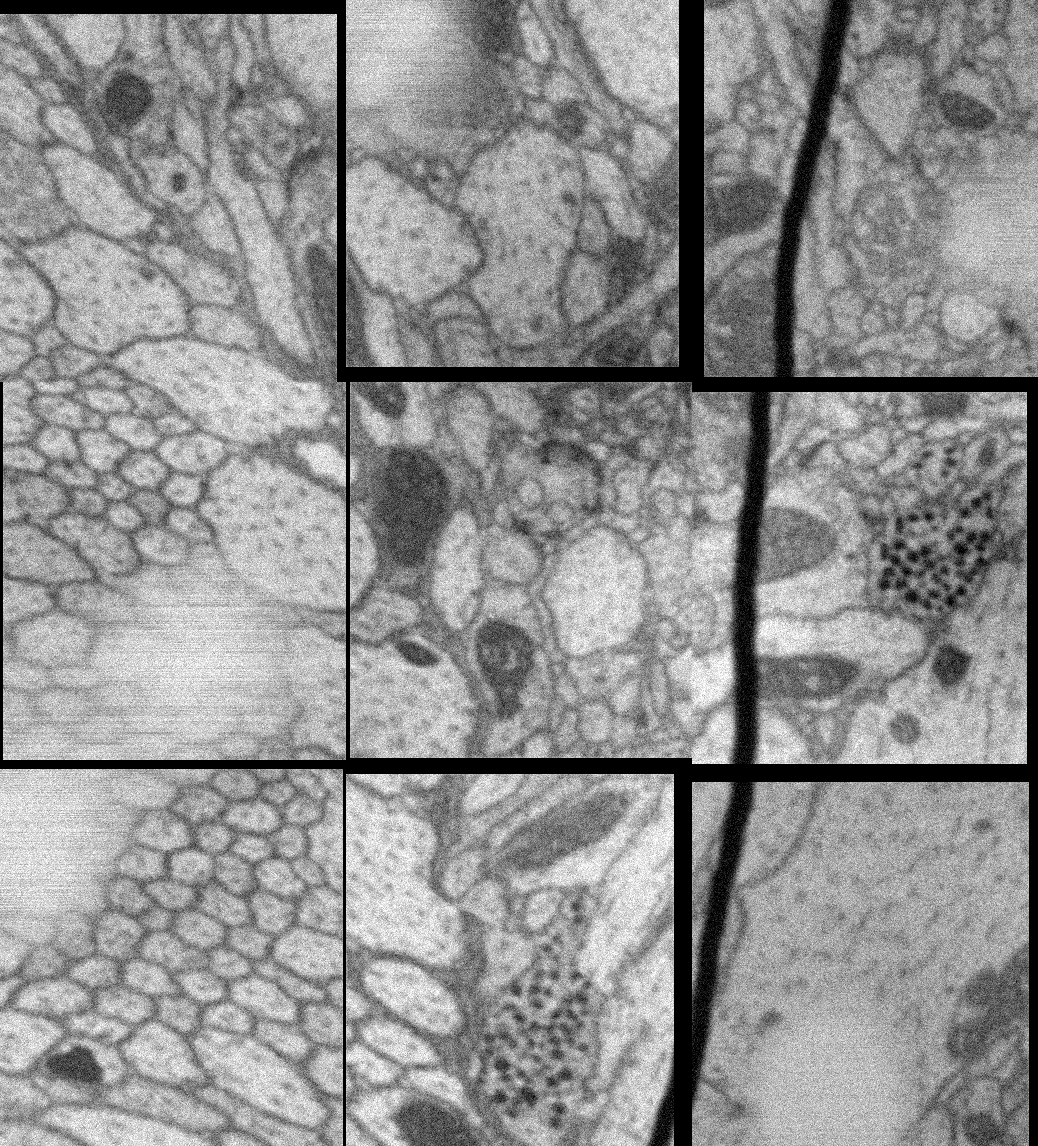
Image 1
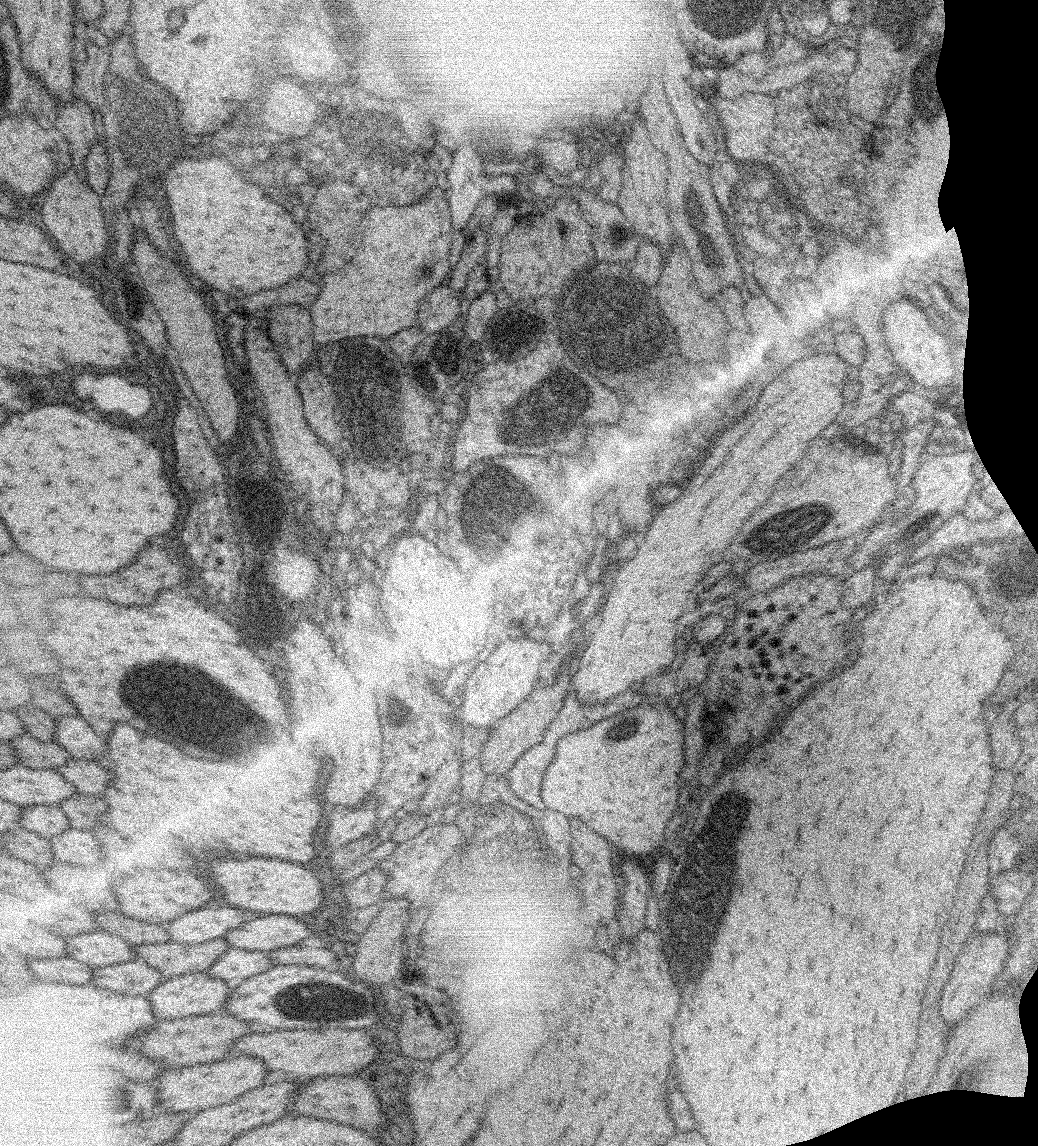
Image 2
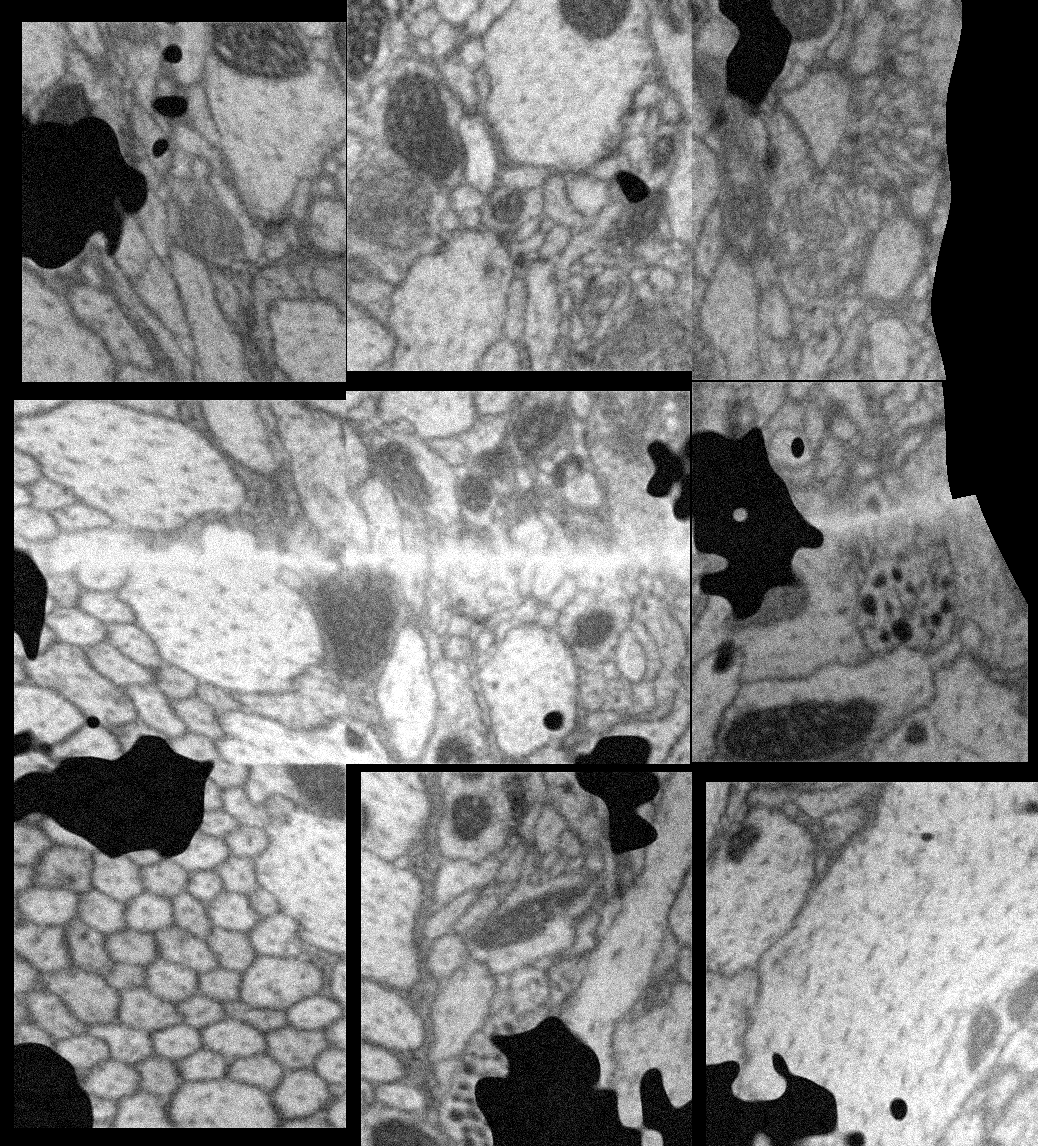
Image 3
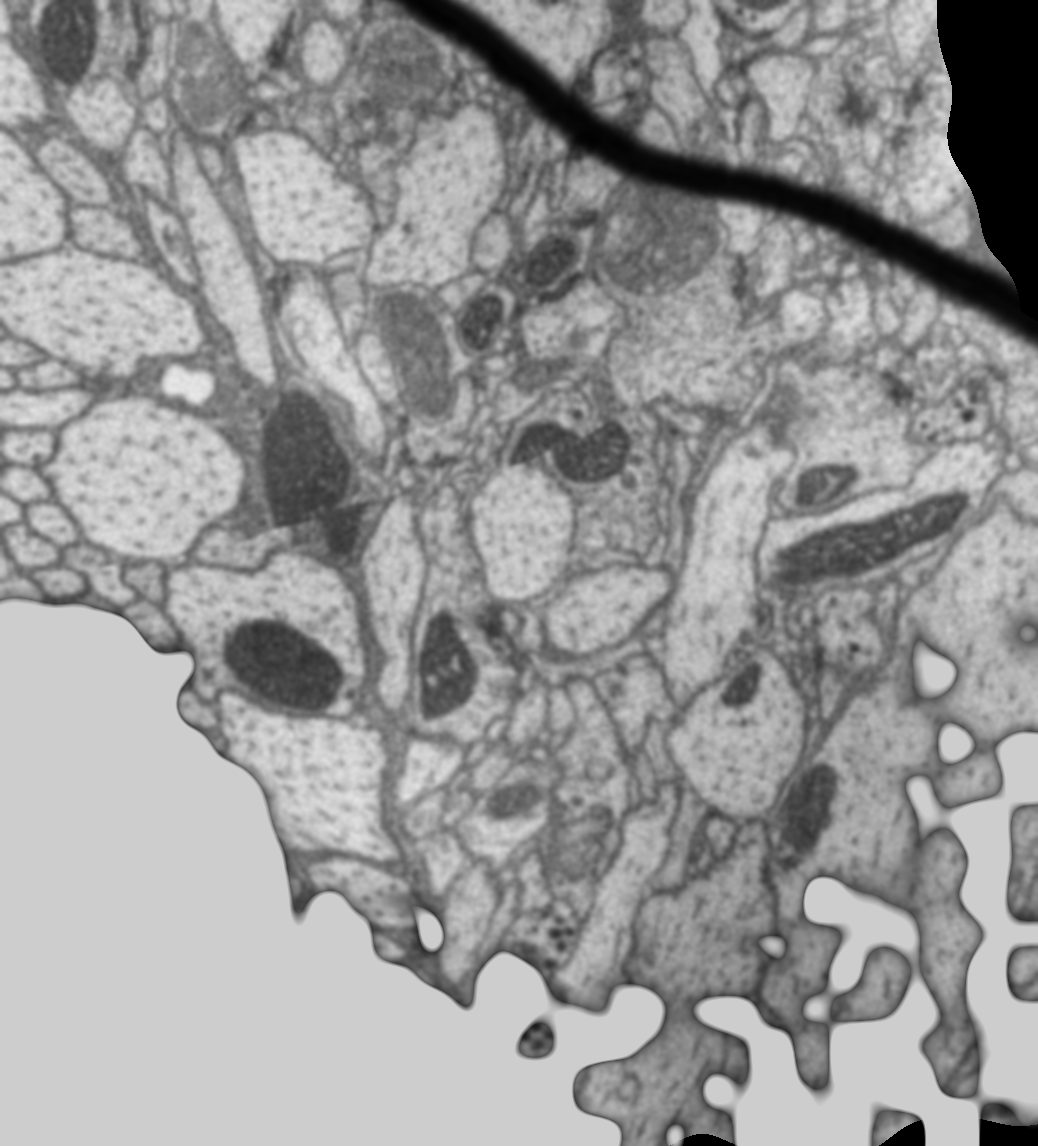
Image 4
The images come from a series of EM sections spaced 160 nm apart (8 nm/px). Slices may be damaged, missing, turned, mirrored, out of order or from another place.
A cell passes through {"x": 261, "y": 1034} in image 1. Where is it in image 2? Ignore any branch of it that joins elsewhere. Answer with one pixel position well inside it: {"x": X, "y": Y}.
{"x": 131, "y": 978}

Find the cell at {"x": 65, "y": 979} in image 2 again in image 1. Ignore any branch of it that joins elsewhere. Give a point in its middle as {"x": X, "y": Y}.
{"x": 223, "y": 1014}

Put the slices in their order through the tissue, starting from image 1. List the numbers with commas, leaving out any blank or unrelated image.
1, 3, 4, 2

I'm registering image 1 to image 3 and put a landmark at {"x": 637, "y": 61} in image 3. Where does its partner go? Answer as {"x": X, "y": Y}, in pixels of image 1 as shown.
{"x": 745, "y": 54}

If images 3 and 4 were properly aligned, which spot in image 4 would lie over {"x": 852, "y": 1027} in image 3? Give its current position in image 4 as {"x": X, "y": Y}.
{"x": 883, "y": 872}

